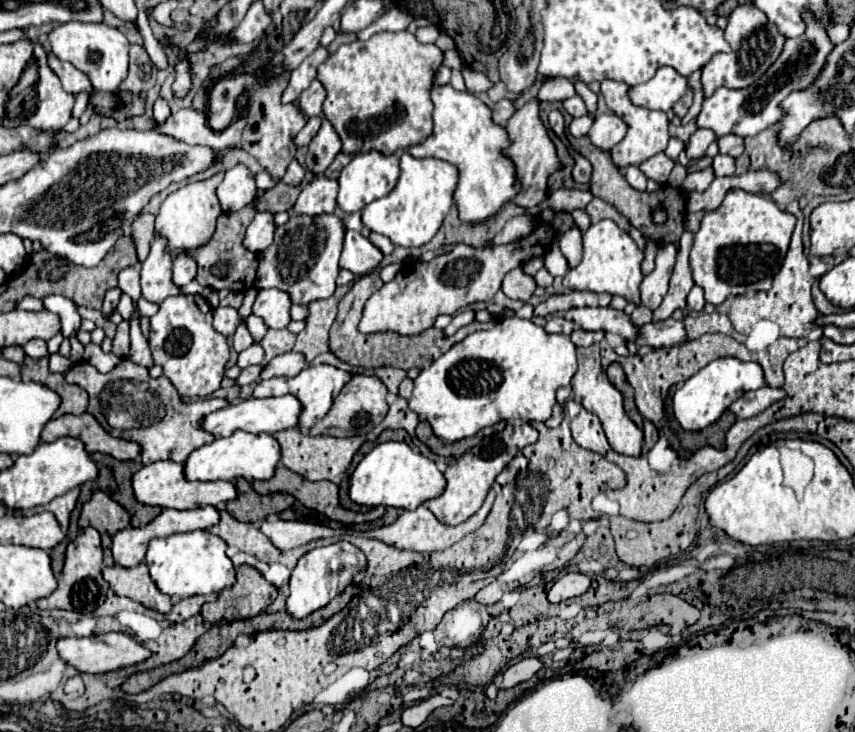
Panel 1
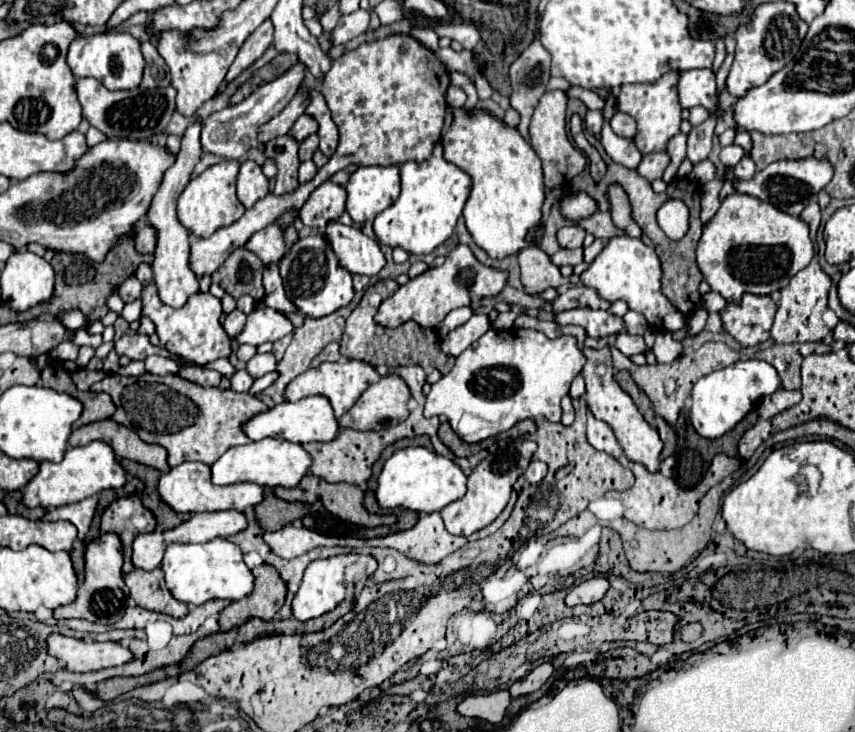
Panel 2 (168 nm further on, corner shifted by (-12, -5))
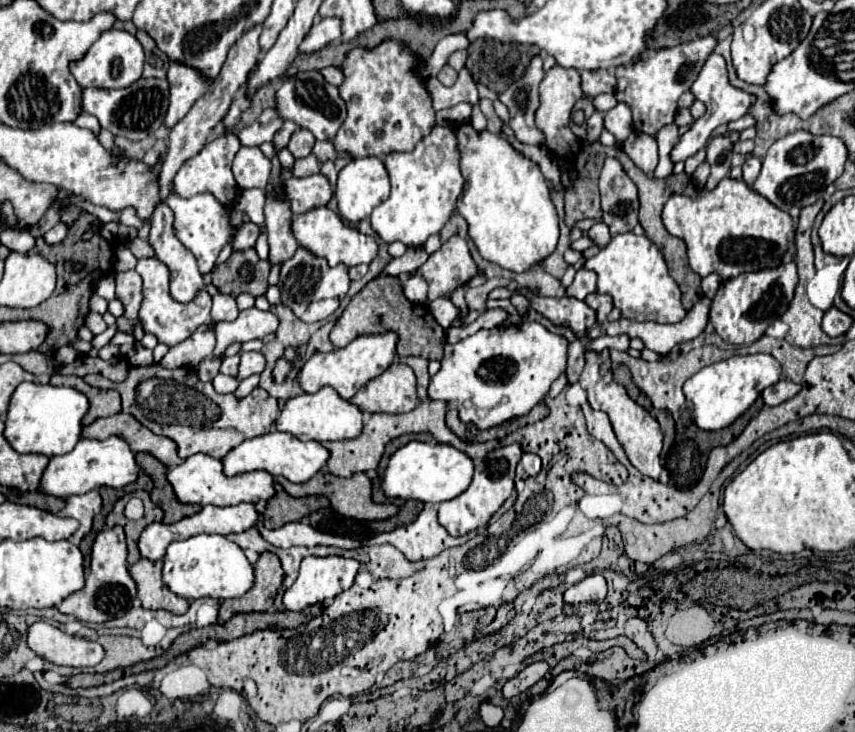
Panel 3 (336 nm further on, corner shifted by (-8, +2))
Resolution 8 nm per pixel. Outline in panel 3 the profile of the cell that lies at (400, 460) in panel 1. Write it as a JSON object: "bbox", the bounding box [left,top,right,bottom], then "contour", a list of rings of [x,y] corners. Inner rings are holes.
{"bbox":[383,441,473,503],"contour":[[[411,441],[397,449],[383,475],[383,493],[387,497],[417,499],[423,503],[443,503],[461,495],[473,477],[473,461],[467,453],[445,443],[421,443]]]}

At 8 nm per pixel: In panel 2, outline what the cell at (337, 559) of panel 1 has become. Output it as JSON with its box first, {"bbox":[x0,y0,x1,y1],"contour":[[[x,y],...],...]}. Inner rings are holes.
{"bbox":[293,554,377,622],"contour":[[[339,554],[325,560],[315,560],[307,566],[303,582],[293,598],[293,614],[297,620],[305,622],[311,618],[319,618],[331,610],[335,610],[343,600],[353,600],[355,594],[363,588],[365,580],[377,570],[377,560],[373,556],[363,554]]]}

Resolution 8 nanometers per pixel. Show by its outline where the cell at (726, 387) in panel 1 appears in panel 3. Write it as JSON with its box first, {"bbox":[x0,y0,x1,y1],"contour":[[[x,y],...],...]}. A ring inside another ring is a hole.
{"bbox":[683,353,781,431],"contour":[[[755,353],[755,355],[737,355],[713,365],[703,367],[699,373],[689,377],[683,385],[687,397],[687,407],[693,415],[697,427],[705,431],[717,431],[729,427],[741,413],[745,413],[761,391],[769,385],[775,385],[781,379],[781,365],[773,355]]]}

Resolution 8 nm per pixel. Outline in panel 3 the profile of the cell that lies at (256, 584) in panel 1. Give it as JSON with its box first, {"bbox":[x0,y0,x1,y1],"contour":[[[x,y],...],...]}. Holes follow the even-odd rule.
{"bbox":[219,553,283,623],"contour":[[[261,553],[255,567],[255,583],[253,587],[237,599],[227,599],[221,603],[219,621],[227,623],[237,613],[251,613],[251,611],[267,611],[273,605],[277,589],[283,583],[283,569],[279,557],[273,553]]]}

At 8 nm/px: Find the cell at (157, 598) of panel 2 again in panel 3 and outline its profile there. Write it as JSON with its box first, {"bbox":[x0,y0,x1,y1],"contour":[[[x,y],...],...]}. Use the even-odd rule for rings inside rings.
{"bbox":[129,557,187,613],"contour":[[[141,557],[135,565],[129,567],[131,577],[137,583],[137,597],[141,599],[145,609],[165,609],[171,613],[187,613],[187,599],[171,593],[161,581],[163,561],[149,561]]]}

